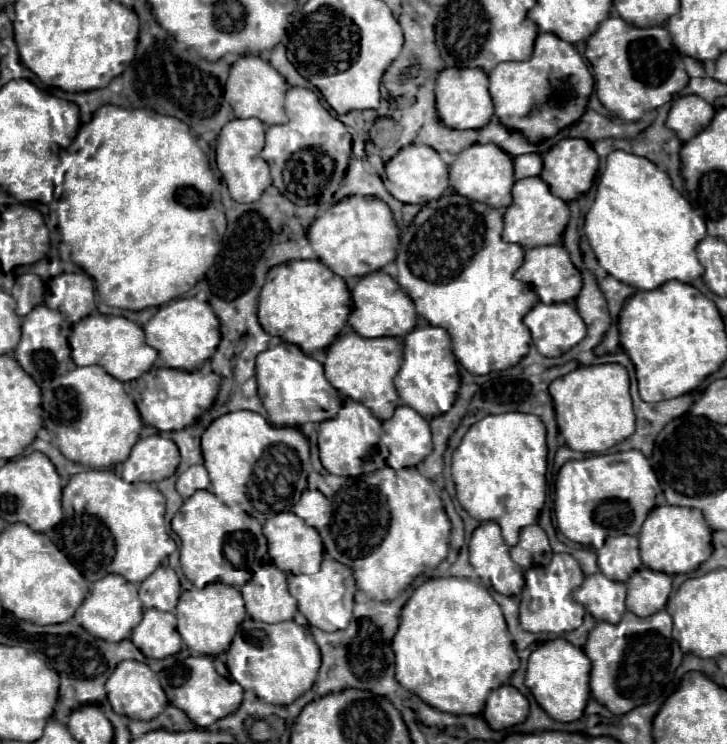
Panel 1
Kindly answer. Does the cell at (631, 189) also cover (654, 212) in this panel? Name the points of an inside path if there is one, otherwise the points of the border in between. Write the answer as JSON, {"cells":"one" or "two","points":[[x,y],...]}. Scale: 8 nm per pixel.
{"cells":"one","points":[[638,193]]}

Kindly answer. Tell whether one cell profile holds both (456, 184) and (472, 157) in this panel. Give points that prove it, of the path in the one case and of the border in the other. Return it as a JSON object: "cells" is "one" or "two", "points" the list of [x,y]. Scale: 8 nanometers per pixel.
{"cells":"one","points":[[458,169]]}

